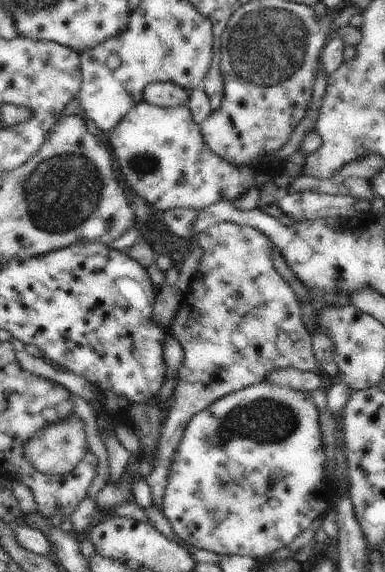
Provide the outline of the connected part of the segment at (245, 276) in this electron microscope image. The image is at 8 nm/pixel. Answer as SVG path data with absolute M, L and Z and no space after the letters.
M220 222L203 231L194 241L204 250L204 255L198 274L191 281L182 297L176 317L171 321L173 325L168 327L168 331L182 346L183 366L179 371L174 398L168 404L169 411L162 424L158 448L154 451L154 458L149 458L153 471L142 477L142 481L151 489L152 506L158 510L163 508L173 455L177 452L188 422L197 413L231 393L261 383L268 374L276 370L293 367L307 372L321 371L321 365L316 361L313 352L312 337L301 318L301 303L273 265L274 244L271 239L255 227Z

